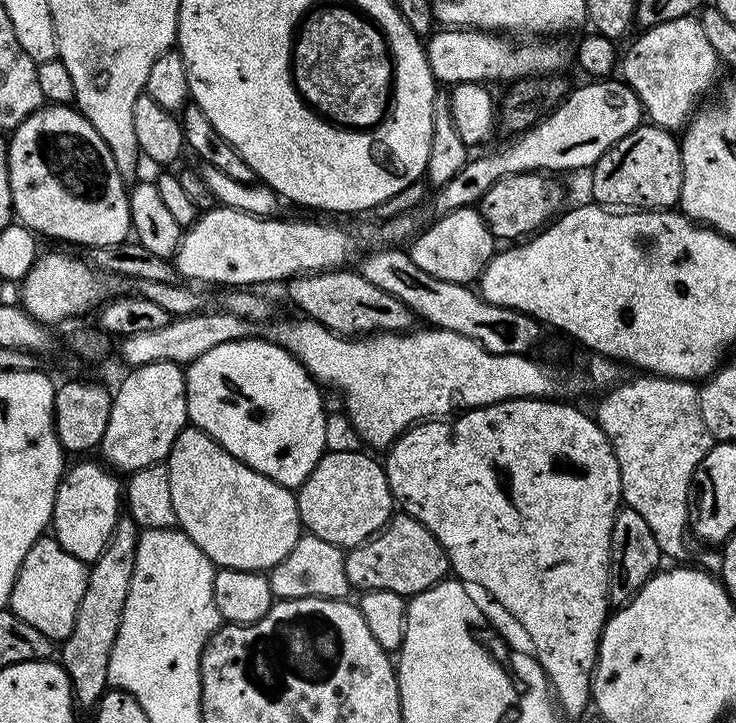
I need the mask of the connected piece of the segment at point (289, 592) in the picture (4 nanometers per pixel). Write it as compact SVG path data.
M302 534L294 542L294 550L282 558L267 573L270 590L276 600L297 600L298 598L322 598L323 600L343 600L350 592L346 578L345 549L334 546L324 539L311 534Z

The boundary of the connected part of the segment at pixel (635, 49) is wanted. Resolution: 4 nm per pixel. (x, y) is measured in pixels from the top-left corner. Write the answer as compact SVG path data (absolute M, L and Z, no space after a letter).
M695 15L674 18L672 21L643 29L639 35L641 36L625 52L623 49L618 60L618 72L621 72L619 75L637 95L643 108L643 115L651 123L657 124L659 128L665 130L683 129L693 113L697 111L698 105L701 103L700 95L716 80L718 59L710 46L709 39L703 33L701 21Z

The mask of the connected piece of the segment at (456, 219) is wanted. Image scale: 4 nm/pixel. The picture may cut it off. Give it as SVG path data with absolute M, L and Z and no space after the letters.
M475 207L459 208L433 221L421 236L419 233L411 241L410 255L414 266L446 282L471 285L479 281L485 266L492 261L498 248L496 237L480 217L479 211Z

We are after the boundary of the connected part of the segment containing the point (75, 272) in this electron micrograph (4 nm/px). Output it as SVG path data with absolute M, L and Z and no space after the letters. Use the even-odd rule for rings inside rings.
M48 252L45 256L43 253L37 255L34 266L30 266L30 274L26 274L19 285L19 303L39 324L53 326L52 324L60 324L71 316L80 316L107 301L115 293L112 291L115 290L116 283L107 272L93 268L87 259L80 257L79 260L64 252Z

